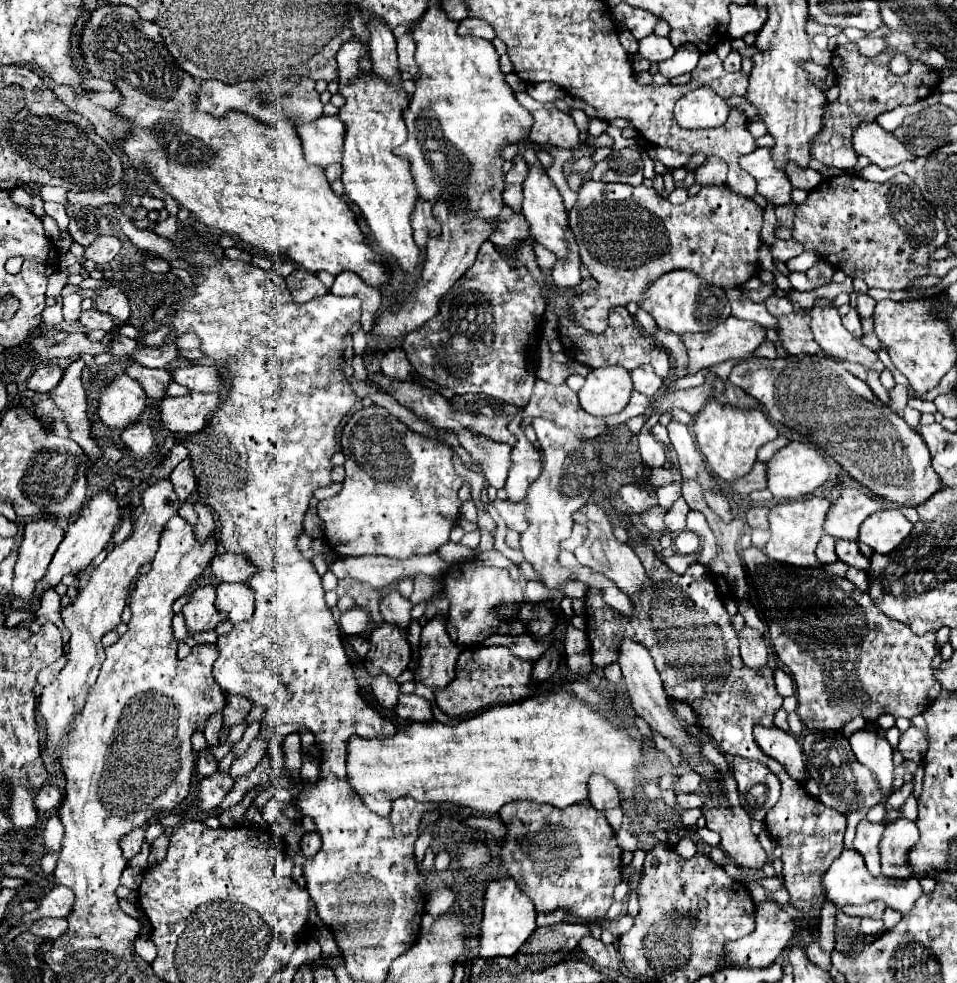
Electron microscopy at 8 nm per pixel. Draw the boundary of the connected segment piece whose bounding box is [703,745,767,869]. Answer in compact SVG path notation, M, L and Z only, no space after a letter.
M703 745L703 755L707 755L709 759L715 761L715 765L719 767L719 771L723 771L723 779L727 779L727 799L731 799L731 803L735 803L735 815L727 815L727 811L723 811L723 807L719 807L719 799L715 799L715 793L711 793L705 801L705 807L703 807L703 815L707 819L707 829L711 831L717 831L721 835L721 849L741 867L747 867L747 869L761 869L765 865L765 859L767 859L767 853L763 851L763 847L759 845L757 837L753 835L751 831L751 819L749 815L743 811L743 807L739 805L739 795L735 791L735 781L731 779L731 773L727 771L727 761L723 757L723 753L713 747L713 745Z

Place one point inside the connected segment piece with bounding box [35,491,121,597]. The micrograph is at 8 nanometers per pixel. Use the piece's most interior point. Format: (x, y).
(92, 530)

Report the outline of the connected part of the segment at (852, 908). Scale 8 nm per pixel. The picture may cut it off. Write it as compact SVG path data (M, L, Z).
M871 901L871 903L865 903L865 905L847 905L847 907L841 907L841 911L845 915L853 915L853 917L873 917L873 919L881 919L885 907L887 905L883 901Z

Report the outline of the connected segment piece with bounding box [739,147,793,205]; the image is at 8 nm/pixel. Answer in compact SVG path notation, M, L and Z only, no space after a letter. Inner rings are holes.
M767 147L755 149L753 153L739 159L739 165L751 173L757 181L757 193L763 195L771 205L787 205L791 203L791 181L783 171L779 171L771 159Z

